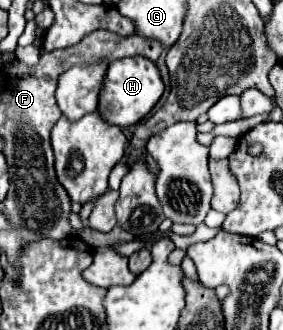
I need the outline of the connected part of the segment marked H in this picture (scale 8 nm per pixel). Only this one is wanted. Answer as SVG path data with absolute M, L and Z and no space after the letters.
M136 56L122 58L112 62L112 66L108 66L106 70L96 112L106 124L128 128L138 124L154 108L162 92L164 92L164 84L154 62L150 62L148 58L136 58Z

